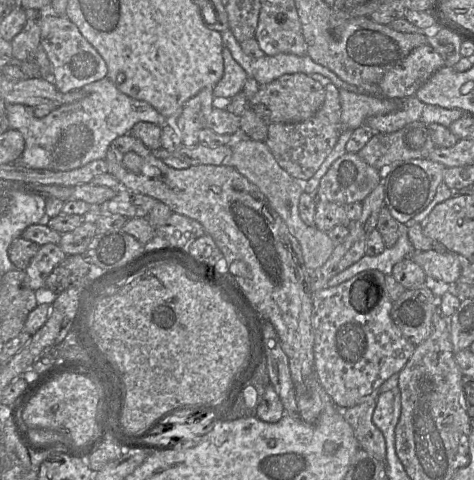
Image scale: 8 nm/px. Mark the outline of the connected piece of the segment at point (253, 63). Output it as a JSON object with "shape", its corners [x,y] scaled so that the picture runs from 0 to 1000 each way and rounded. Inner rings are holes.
{"shape":[[[485,60],[464,69],[473,96],[485,104],[496,127],[549,179],[559,179],[599,154],[641,152],[656,156],[671,152],[690,160],[713,185],[768,194],[751,179],[717,165],[690,140],[662,129],[650,113],[627,117],[620,113],[591,110],[578,117],[557,115],[549,121],[530,121],[513,108],[506,90],[498,83]]]}

